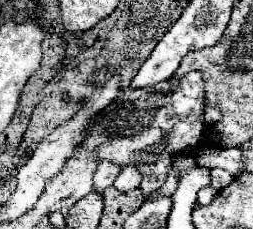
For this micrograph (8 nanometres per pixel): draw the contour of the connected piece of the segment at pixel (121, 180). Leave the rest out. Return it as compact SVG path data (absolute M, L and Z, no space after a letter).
M124 166L122 172L114 180L114 188L118 188L120 192L130 192L130 190L138 188L140 182L142 182L140 172L134 166Z

